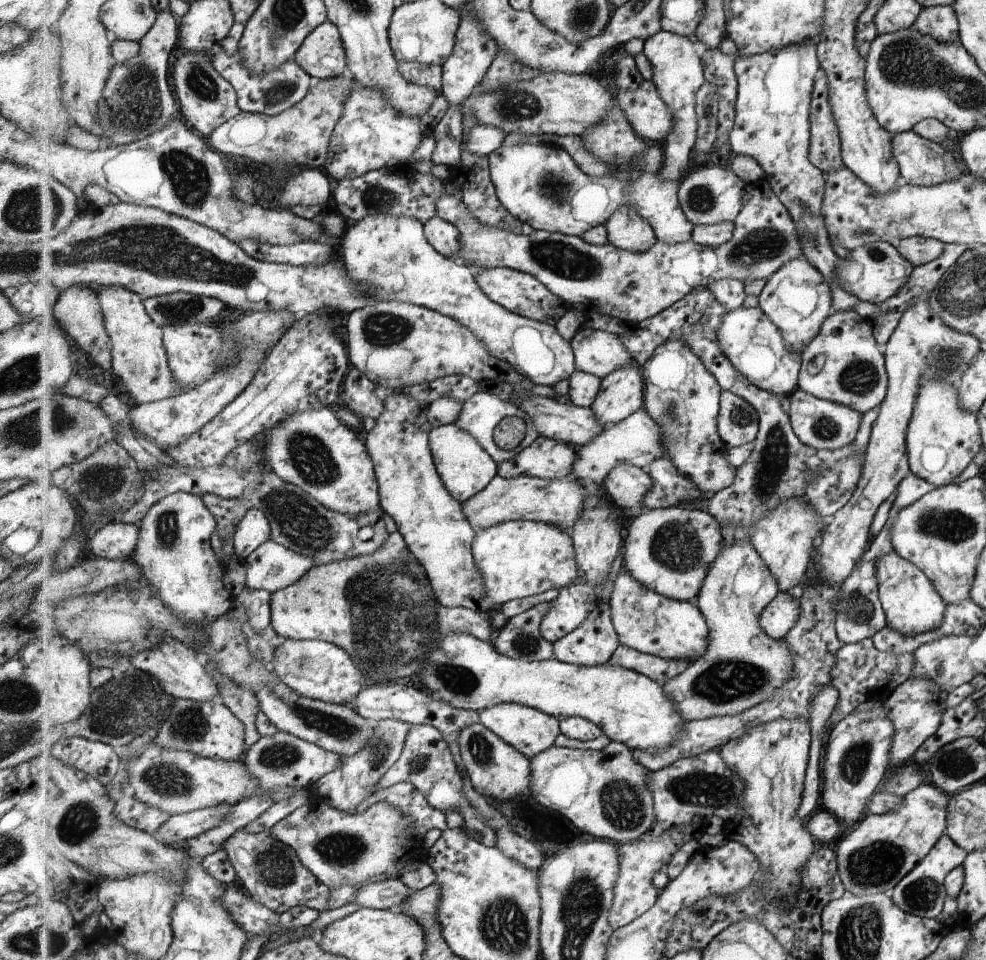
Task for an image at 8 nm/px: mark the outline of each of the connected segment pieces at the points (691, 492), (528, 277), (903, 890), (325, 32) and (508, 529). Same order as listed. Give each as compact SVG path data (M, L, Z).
M669 457L655 460L647 470L653 478L653 488L645 496L646 509L689 506L709 513L711 494L685 478Z
M495 267L483 269L476 273L476 279L485 294L493 302L530 319L545 321L546 319L553 319L557 315L565 316L573 308L569 302L553 294L541 280L537 280L536 276L527 272L509 267Z
M943 834L932 850L925 855L925 858L917 863L888 893L896 905L910 915L936 919L943 910L944 901L947 899L944 879L947 878L948 872L964 862L967 855L968 852L958 846L952 837Z
M329 20L309 34L294 58L314 79L348 74L347 51L341 33Z
M513 520L476 534L473 554L485 576L489 602L499 609L512 600L537 596L551 589L563 590L582 580L574 538L559 524Z

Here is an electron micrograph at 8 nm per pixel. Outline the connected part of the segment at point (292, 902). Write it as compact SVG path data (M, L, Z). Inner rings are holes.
M245 829L237 830L223 844L241 884L251 898L259 901L259 904L267 906L283 914L291 908L303 905L312 909L330 910L331 889L324 882L321 882L312 872L299 860L297 852L275 840L270 829L259 834L250 834Z

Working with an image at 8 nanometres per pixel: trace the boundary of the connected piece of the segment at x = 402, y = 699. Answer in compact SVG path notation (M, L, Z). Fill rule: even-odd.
M395 682L395 684L377 684L377 686L366 686L357 700L353 700L352 703L348 704L351 708L355 708L355 712L359 712L361 716L365 718L371 718L371 720L376 720L378 722L383 722L384 720L397 719L402 720L403 723L410 723L411 726L419 724L427 724L438 728L445 737L447 744L451 746L453 755L455 755L455 760L459 764L459 768L463 772L463 762L462 752L461 752L461 742L459 742L459 736L465 728L477 724L477 717L480 720L480 713L475 712L475 710L467 710L467 708L455 708L451 706L449 702L445 702L438 698L435 694L427 694L423 690L418 690L413 688L413 686L403 686L401 683Z

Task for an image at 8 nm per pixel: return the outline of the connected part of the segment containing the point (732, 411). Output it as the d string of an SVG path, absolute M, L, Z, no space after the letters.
M724 390L718 427L728 448L753 443L760 434L760 413L742 396Z

